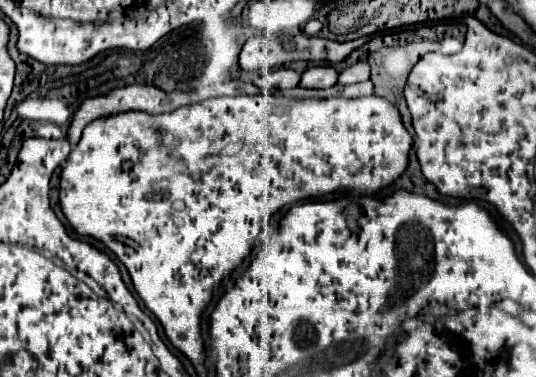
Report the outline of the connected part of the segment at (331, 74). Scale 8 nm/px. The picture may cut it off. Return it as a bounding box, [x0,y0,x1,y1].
[299,66,337,88]

